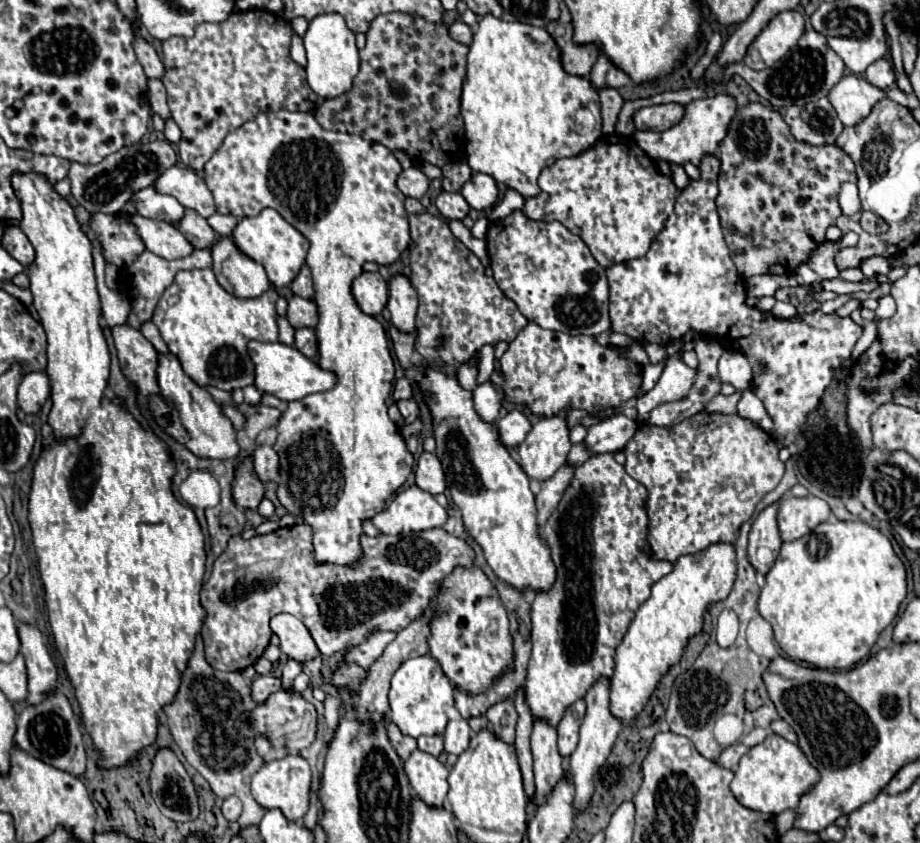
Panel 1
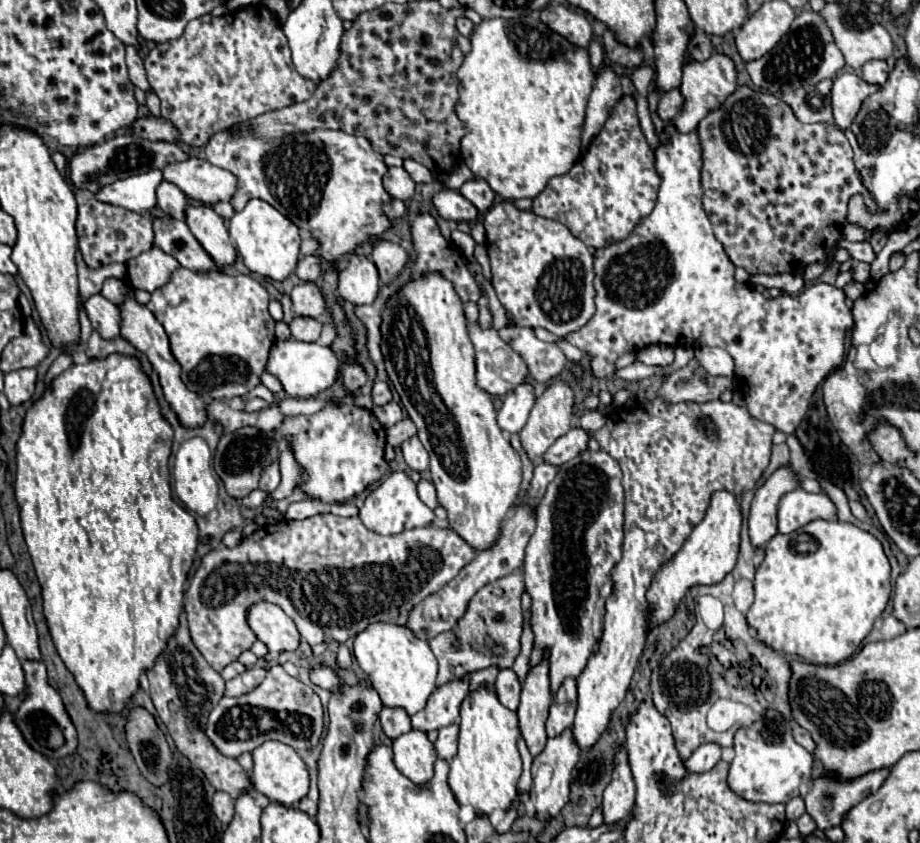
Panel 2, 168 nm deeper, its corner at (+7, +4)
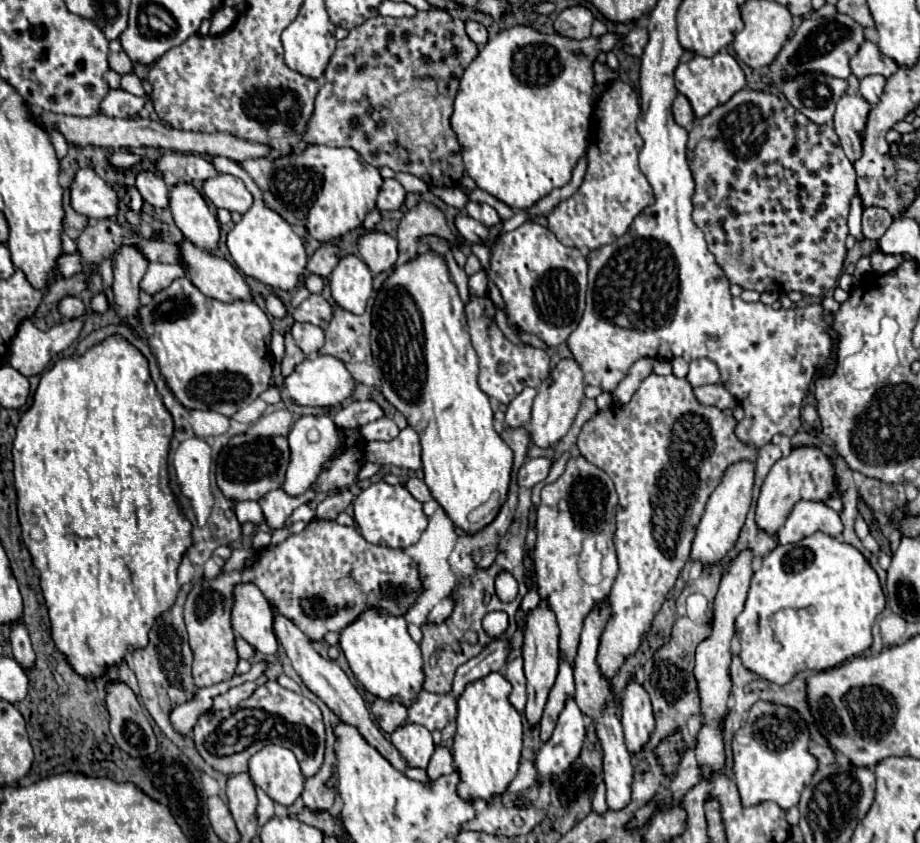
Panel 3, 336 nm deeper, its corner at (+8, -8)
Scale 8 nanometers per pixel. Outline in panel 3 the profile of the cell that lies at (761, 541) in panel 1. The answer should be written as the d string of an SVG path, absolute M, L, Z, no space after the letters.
M814 446L792 448L788 456L782 456L772 466L772 470L768 472L760 488L756 522L762 530L766 530L768 534L774 534L786 522L788 514L792 512L798 500L826 500L830 496L838 496L838 484L836 484L832 460L820 448L814 448Z

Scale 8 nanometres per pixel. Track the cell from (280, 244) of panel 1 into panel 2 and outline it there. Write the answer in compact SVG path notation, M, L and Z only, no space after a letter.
M257 198L249 200L241 212L233 214L233 218L229 220L229 236L233 238L245 266L251 272L257 272L265 278L281 282L297 266L299 248L301 248L299 228L263 200L257 200Z

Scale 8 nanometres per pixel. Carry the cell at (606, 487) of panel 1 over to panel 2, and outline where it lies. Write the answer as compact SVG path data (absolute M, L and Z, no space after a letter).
M585 450L559 466L555 480L547 486L537 506L537 528L529 540L523 564L535 636L529 666L533 668L547 658L551 694L557 694L567 678L579 678L587 658L597 652L605 600L613 590L611 570L621 560L623 504L617 460L607 452Z

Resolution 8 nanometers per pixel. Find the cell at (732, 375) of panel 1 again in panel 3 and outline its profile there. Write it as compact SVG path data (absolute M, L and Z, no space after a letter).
M698 358L698 360L690 362L686 380L692 384L692 388L716 384L720 380L720 372L718 372L718 366L714 362L710 362L708 358Z

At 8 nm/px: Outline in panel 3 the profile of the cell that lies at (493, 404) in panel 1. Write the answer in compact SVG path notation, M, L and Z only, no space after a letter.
M470 294L470 302L466 304L466 318L468 318L470 336L472 336L472 346L480 358L478 384L490 398L508 406L512 402L512 398L516 398L516 394L520 394L520 390L524 390L526 386L538 388L540 382L544 382L544 378L548 378L550 358L548 358L548 352L542 348L534 348L530 344L522 344L522 346L512 344L498 328L494 314L496 314L496 306L488 298L488 294L484 294L484 296Z

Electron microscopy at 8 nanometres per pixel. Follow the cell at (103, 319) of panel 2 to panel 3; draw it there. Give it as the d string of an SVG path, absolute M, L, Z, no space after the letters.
M64 296L64 298L58 302L58 312L60 312L64 318L68 318L68 320L84 314L84 310L86 310L84 302L82 302L80 298L76 298L76 296Z

